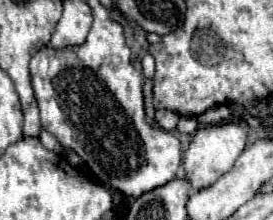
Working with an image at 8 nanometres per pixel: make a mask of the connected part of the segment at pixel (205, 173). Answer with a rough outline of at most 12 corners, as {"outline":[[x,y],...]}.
{"outline":[[239,121],[199,127],[183,155],[193,191],[213,185],[247,147]]}

